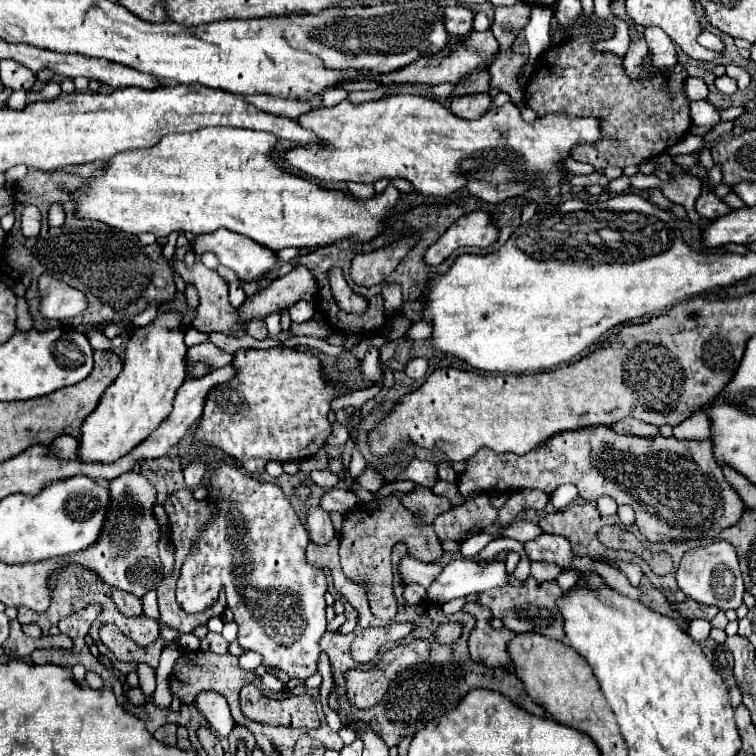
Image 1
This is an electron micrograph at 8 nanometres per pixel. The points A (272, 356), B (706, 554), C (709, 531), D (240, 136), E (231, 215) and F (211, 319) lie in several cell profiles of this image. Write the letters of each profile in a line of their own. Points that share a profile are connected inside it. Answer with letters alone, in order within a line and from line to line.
A
B
C
D E
F

